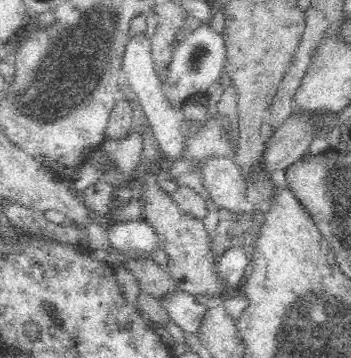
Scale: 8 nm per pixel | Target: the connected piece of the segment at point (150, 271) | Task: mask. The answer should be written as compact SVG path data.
M151 258L127 259L123 265L132 270L140 291L152 295L156 300L161 301L179 288L172 276Z

